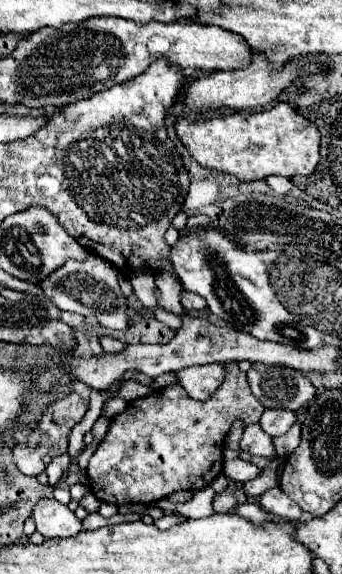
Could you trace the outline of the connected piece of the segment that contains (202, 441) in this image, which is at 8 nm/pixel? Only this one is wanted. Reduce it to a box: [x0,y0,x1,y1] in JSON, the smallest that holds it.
[88,363,264,505]

